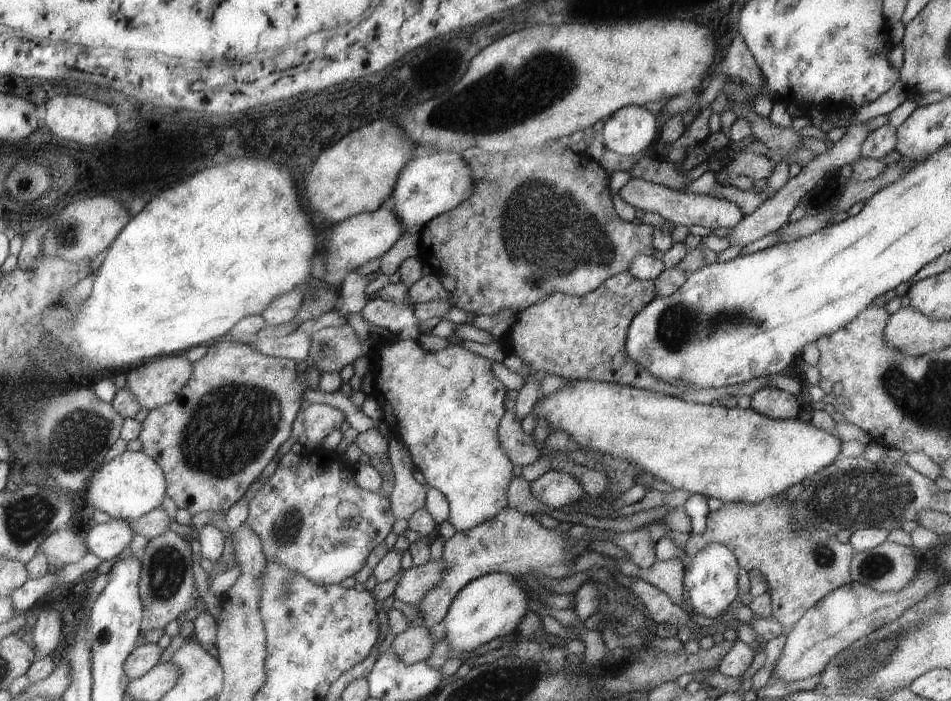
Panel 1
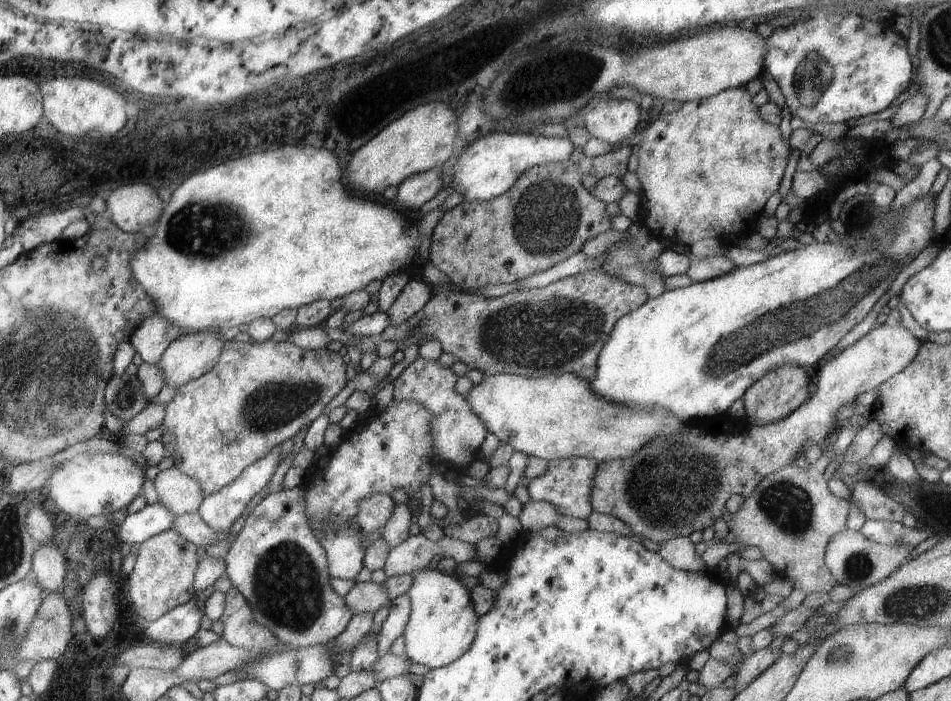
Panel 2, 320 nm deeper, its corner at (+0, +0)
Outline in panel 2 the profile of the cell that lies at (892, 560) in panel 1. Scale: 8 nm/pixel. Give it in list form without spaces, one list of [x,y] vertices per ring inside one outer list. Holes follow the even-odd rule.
[[[845,528],[832,534],[827,541],[824,563],[837,584],[845,584],[849,588],[864,589],[886,579],[889,574],[896,571],[912,549],[911,544],[882,545],[864,538],[861,531],[852,531]]]

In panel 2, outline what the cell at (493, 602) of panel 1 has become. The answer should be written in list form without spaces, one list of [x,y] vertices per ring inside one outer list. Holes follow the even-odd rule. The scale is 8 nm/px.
[[[437,568],[412,575],[412,583],[406,592],[410,613],[401,634],[405,658],[411,663],[436,669],[457,660],[469,648],[476,633],[478,616],[473,611],[468,592],[459,584],[456,574],[447,574]]]

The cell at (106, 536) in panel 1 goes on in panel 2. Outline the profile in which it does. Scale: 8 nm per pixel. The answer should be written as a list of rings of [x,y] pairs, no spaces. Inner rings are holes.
[[[159,500],[147,502],[138,512],[121,517],[122,523],[114,527],[114,533],[121,542],[139,544],[153,535],[171,529],[176,516]]]

